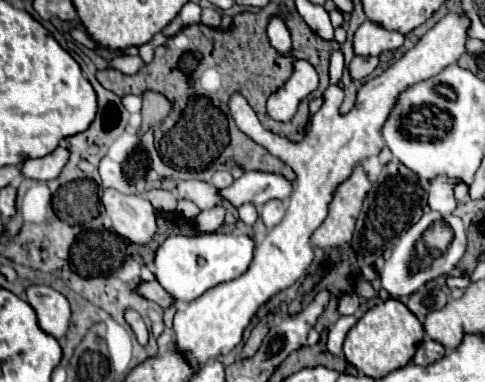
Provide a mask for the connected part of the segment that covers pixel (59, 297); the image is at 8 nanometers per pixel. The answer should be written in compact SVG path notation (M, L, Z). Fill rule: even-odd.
M31 286L27 288L27 302L33 306L43 332L57 340L67 334L71 310L63 294L49 286Z

